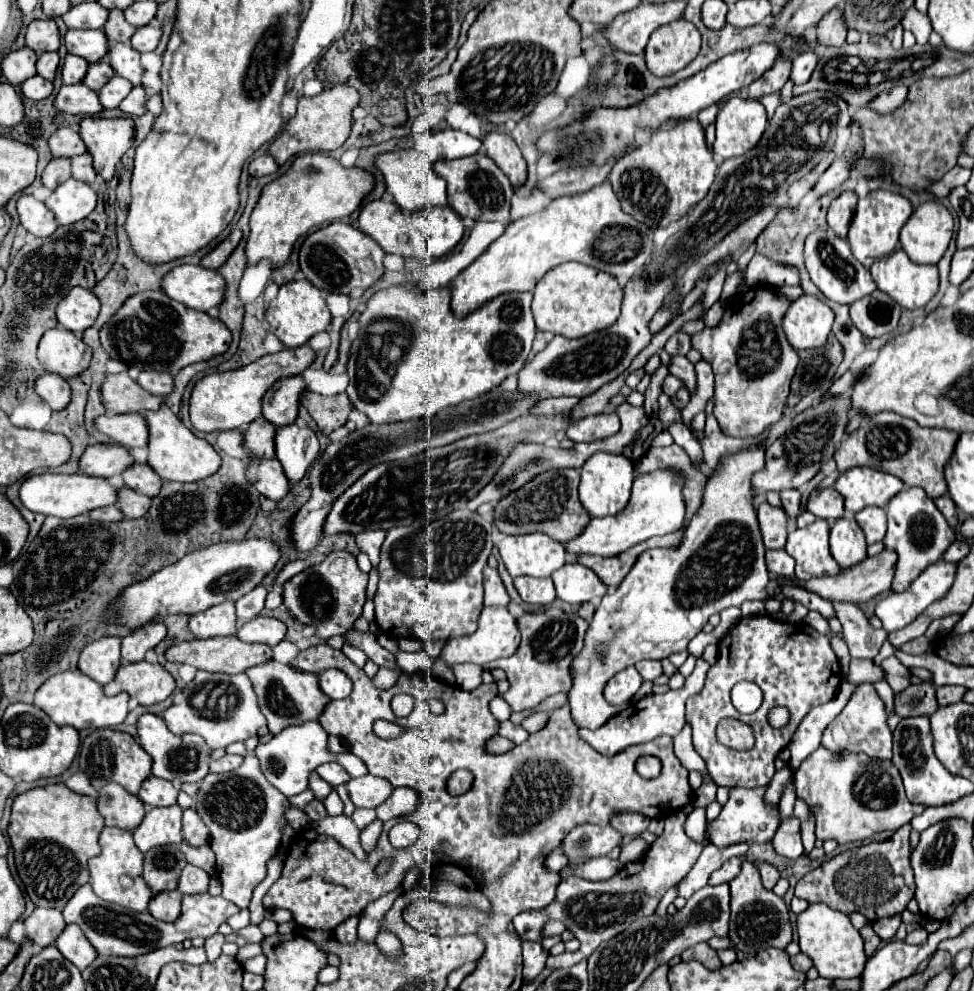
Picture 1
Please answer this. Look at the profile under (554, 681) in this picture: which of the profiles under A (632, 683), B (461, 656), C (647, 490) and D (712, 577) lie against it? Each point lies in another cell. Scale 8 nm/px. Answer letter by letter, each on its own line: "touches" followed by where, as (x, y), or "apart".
A: apart
B: touches (515, 651)
C: apart
D: touches (574, 656)

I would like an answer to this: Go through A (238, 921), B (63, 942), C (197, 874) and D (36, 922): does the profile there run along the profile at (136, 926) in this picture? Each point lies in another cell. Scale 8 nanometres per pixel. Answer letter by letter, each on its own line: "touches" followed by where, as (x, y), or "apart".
A: touches (233, 915)
B: touches (85, 936)
C: touches (195, 893)
D: touches (63, 917)

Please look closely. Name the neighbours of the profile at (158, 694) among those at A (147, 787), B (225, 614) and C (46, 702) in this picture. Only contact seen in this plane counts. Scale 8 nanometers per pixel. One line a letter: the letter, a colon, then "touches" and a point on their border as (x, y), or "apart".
A: apart
B: apart
C: touches (116, 694)

